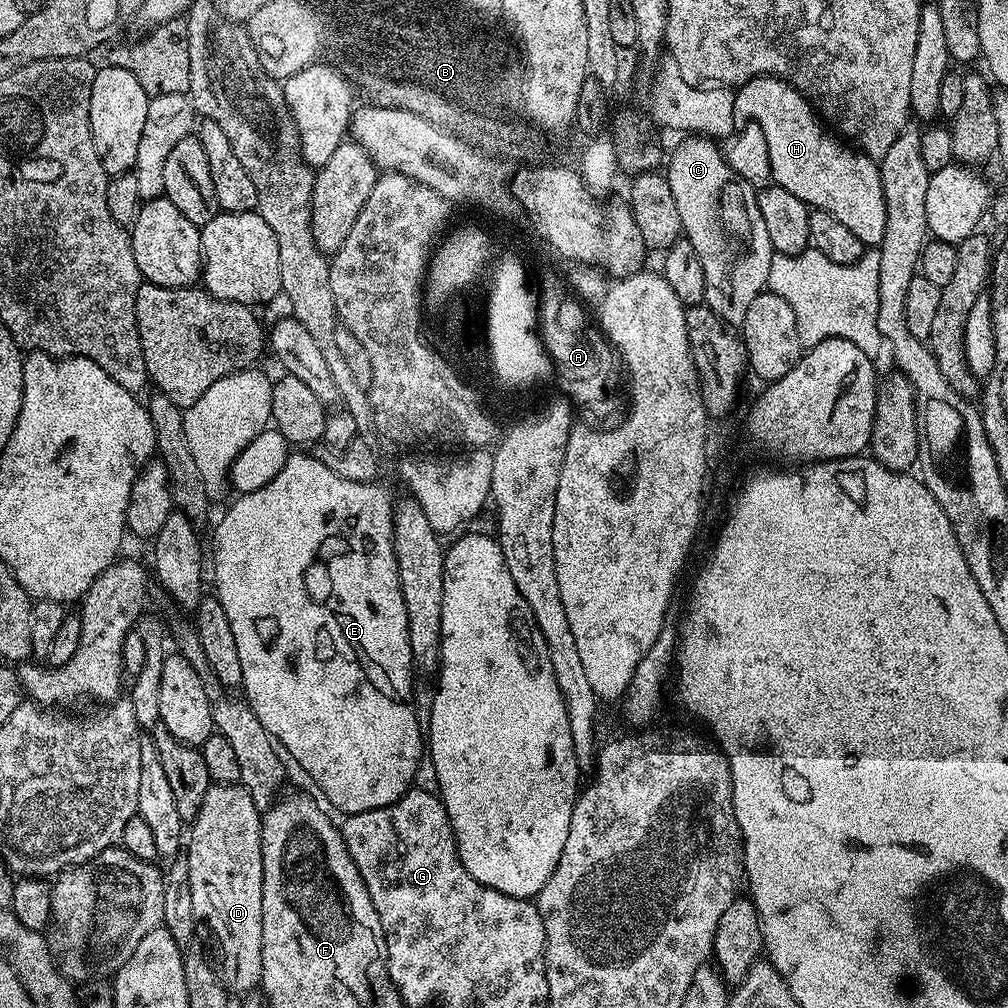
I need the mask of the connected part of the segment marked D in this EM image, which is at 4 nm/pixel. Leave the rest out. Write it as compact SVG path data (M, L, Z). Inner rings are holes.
M213 783L212 787L206 790L206 798L202 798L202 806L198 814L190 822L192 837L186 840L186 857L189 862L190 891L193 899L194 916L197 921L202 922L212 931L212 940L216 943L216 952L220 955L218 959L218 971L224 980L224 985L228 987L229 993L248 992L253 987L259 985L260 975L262 974L262 838L260 837L260 822L262 819L261 809L256 807L254 798L244 789L243 784L218 784Z

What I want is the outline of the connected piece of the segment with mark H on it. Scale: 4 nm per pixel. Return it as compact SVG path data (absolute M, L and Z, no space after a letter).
M756 76L735 89L734 95L737 117L741 121L757 124L766 138L775 187L790 190L790 194L794 194L794 198L802 198L809 209L834 214L834 218L838 218L838 222L842 222L842 226L846 226L853 234L858 234L866 246L879 245L886 230L886 202L877 161L845 146L835 135L827 136L824 133L825 125L818 119L808 99L777 76Z

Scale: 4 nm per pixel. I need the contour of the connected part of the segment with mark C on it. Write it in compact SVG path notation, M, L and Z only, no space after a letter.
M688 134L683 138L685 140L677 146L666 170L670 191L678 206L683 235L694 246L694 250L698 250L698 258L702 258L702 270L706 270L704 303L725 324L740 326L746 318L746 310L750 310L750 302L754 302L754 298L758 298L758 294L768 287L768 275L774 255L770 234L762 219L762 210L758 210L758 192L736 175L715 139L701 134Z

